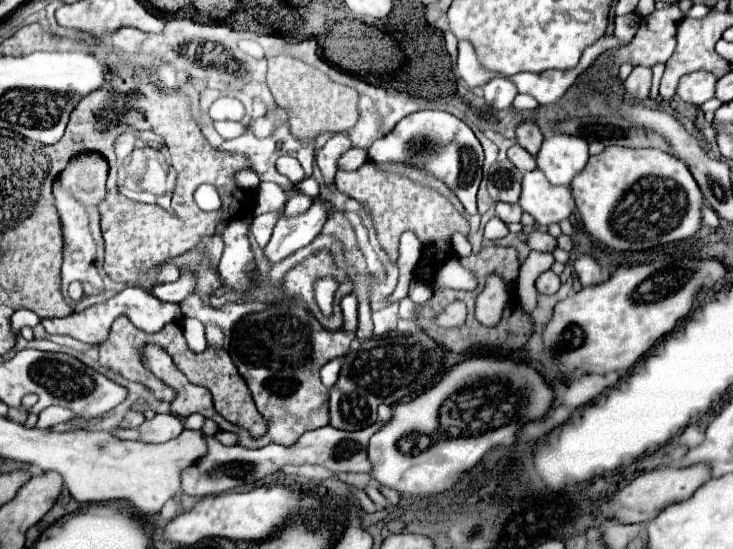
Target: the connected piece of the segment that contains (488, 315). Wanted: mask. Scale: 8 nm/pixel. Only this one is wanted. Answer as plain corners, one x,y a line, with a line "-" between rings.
491,275
487,279
485,289
477,297
477,319
483,325
497,325
501,313
509,301
509,291
505,281
499,275

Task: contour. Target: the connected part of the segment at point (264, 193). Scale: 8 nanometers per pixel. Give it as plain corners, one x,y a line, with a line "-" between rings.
261,183
257,189
257,205
255,215
267,213
267,211
279,211
287,201
287,191
283,191
275,183

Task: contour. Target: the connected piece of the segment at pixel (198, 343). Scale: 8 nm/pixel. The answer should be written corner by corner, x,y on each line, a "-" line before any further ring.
186,318
181,321
181,329
185,335
185,341
193,353
201,353
207,347
205,341
205,326
197,319

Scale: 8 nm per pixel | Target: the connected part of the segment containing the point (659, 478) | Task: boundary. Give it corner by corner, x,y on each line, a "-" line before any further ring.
699,463
699,465
691,465
683,469
675,469
675,467
653,469
653,471
641,473
625,489
617,491
611,501
601,505
601,513
621,523
645,523
655,519
655,515
659,515
665,507
681,503
683,499
689,499
709,479
711,479
711,469
707,467
707,463

